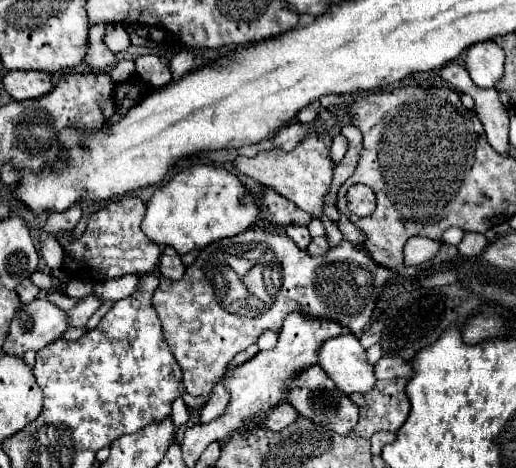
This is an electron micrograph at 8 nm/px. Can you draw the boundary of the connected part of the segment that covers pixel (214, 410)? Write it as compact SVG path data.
M223 382L215 384L213 396L209 398L209 402L207 402L207 404L203 406L203 410L201 410L201 422L203 422L203 424L207 424L207 422L215 420L217 416L221 416L221 414L225 412L227 402L229 402L229 394L227 394L227 390L225 390Z

